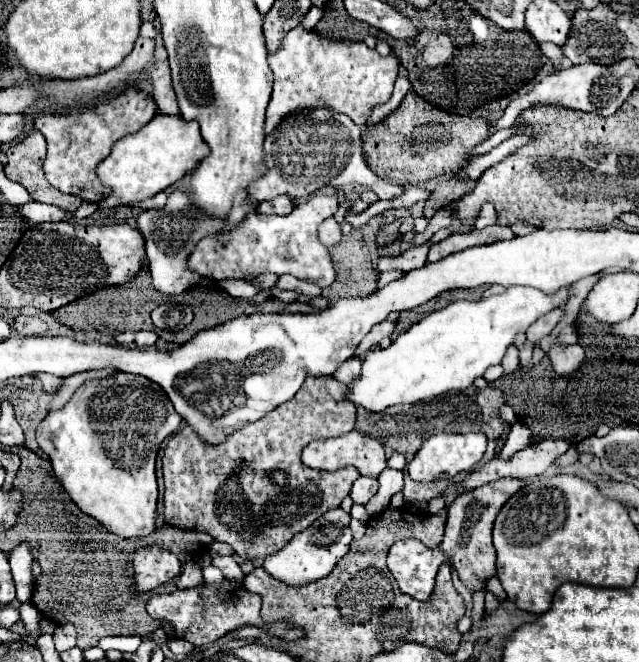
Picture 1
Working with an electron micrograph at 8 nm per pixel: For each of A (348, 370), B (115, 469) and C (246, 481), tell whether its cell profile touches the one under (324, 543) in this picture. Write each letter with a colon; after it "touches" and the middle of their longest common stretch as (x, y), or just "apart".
A: apart
B: apart
C: touches (303, 530)

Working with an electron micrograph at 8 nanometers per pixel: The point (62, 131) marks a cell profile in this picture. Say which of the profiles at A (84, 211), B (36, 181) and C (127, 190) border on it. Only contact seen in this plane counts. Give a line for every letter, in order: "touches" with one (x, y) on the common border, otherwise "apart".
A: touches (90, 202)
B: touches (44, 172)
C: touches (112, 148)

